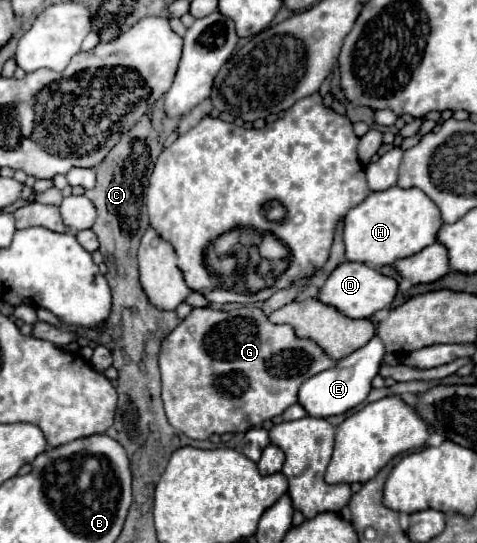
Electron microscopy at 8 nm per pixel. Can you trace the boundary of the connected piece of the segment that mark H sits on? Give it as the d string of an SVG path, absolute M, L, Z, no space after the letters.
M392 186L382 192L372 192L364 202L354 206L346 218L344 218L344 246L346 246L346 258L350 262L362 262L362 264L372 264L372 266L386 266L392 264L400 258L408 258L426 246L436 242L436 230L442 226L440 220L440 210L436 210L436 204L416 188L398 188Z

